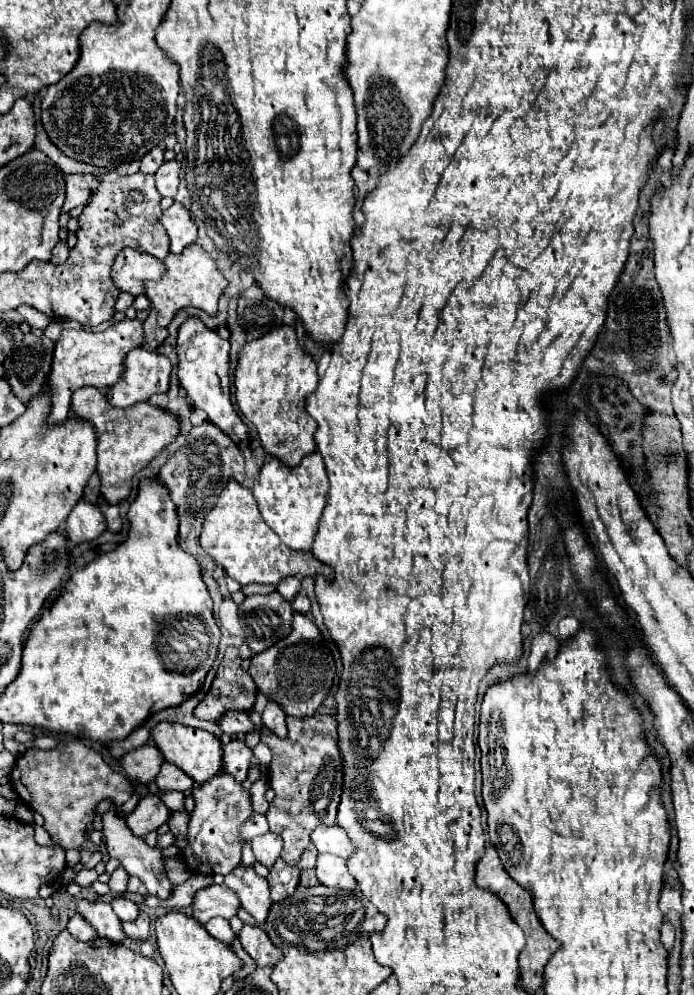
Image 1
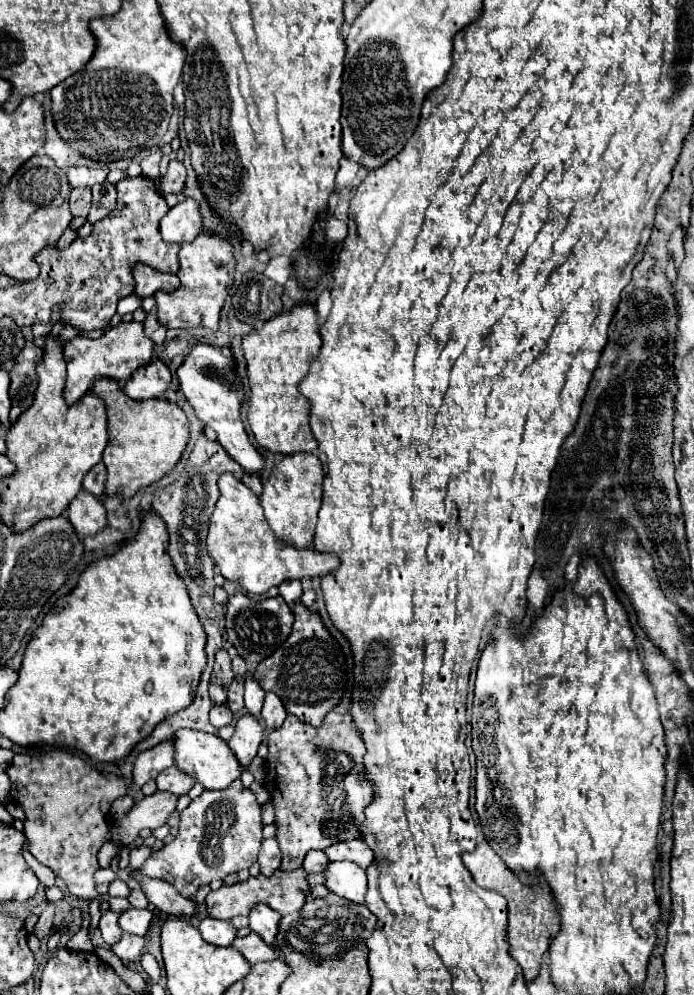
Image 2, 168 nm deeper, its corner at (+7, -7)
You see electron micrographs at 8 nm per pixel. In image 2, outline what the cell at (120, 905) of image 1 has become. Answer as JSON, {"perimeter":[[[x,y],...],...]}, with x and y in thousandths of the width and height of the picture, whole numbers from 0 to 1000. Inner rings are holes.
{"perimeter":[[[189,912],[189,914],[183,914],[183,916],[174,920],[171,930],[174,930],[174,934],[183,936],[183,938],[203,940],[203,942],[206,942],[206,940],[215,936],[218,924],[220,924],[218,916],[212,916],[212,914],[192,914],[192,912]]]}

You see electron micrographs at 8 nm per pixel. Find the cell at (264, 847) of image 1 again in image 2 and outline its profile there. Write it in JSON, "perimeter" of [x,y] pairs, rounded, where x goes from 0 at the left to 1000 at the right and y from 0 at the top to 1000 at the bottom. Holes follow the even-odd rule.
{"perimeter":[[[396,841],[379,845],[379,853],[373,857],[373,869],[382,881],[390,881],[405,871],[405,855]]]}

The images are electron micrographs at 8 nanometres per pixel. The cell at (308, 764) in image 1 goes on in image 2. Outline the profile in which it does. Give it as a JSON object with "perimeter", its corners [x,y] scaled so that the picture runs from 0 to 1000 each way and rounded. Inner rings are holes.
{"perimeter":[[[474,715],[463,731],[439,729],[437,725],[428,725],[428,721],[414,719],[411,727],[390,735],[388,739],[388,759],[385,759],[385,779],[382,779],[382,791],[388,799],[393,801],[390,807],[396,811],[396,825],[402,829],[399,843],[408,857],[408,875],[431,873],[437,869],[439,859],[448,853],[471,853],[474,849],[497,843],[514,843],[520,841],[520,827],[526,823],[526,811],[537,805],[537,789],[526,781],[523,771],[523,759],[526,749],[520,745],[517,733],[509,729],[509,721],[503,717],[486,717]]]}

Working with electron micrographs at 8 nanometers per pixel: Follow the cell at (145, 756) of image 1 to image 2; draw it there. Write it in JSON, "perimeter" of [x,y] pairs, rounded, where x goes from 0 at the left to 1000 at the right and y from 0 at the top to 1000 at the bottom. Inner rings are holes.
{"perimeter":[[[235,745],[232,749],[200,757],[197,765],[195,765],[195,773],[192,773],[192,785],[195,789],[209,789],[218,783],[226,783],[226,779],[252,769],[252,751],[249,745]]]}

